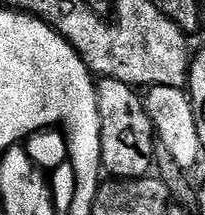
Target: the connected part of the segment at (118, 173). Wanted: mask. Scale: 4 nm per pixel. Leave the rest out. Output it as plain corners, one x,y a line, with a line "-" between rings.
119,80
97,81
98,109
102,123
102,167
111,177
137,180
149,173
154,164
156,137
146,113
143,97
131,85

